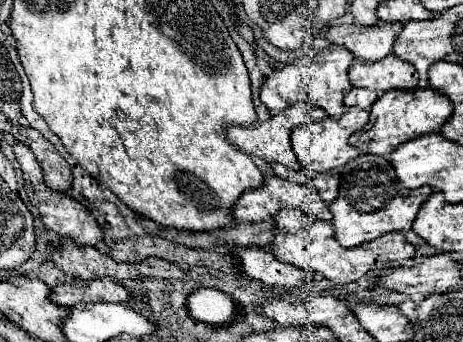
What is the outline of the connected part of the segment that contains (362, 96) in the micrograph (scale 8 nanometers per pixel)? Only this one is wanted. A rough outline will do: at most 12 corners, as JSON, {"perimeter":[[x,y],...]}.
{"perimeter":[[353,88],[345,96],[347,106],[369,110],[377,94]]}

